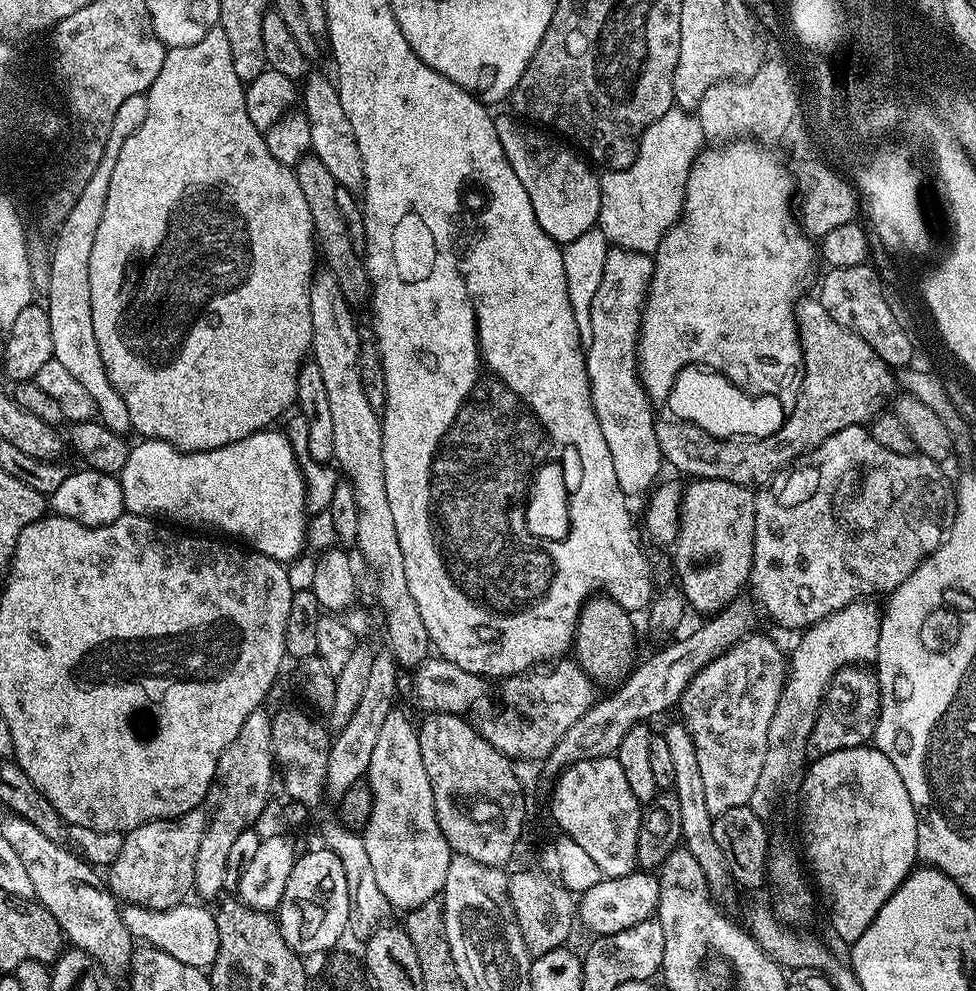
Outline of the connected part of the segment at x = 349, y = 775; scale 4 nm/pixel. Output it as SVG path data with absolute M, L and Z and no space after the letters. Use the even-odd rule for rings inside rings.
M388 650L377 651L373 667L369 671L369 681L362 690L361 701L350 721L333 739L330 756L327 759L325 791L338 800L342 794L359 783L368 773L372 752L378 742L380 729L390 711L395 707L396 688L398 686L398 663Z

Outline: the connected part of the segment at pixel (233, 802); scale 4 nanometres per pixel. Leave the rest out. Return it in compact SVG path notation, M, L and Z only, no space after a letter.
M267 711L250 714L238 730L238 738L226 746L218 758L216 773L208 788L206 811L208 825L202 842L198 845L198 858L194 858L195 895L219 897L225 891L226 858L230 846L242 834L242 830L255 825L258 814L270 803L272 792L272 772L274 776L274 757L272 754L272 718Z

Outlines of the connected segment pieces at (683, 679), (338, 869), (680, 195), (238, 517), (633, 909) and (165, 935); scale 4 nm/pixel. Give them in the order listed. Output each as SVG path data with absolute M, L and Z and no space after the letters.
M739 596L722 611L711 615L707 619L709 622L692 634L676 642L669 641L670 644L650 655L641 665L635 665L621 684L611 691L612 695L597 699L592 708L566 730L566 734L559 739L557 746L554 746L542 768L545 768L550 776L556 776L574 761L615 755L632 725L651 721L650 718L671 707L673 709L684 695L686 686L701 669L722 651L744 640L757 629L756 612L758 613L757 607L749 597Z
M317 846L313 852L297 855L296 861L294 862L293 870L290 872L290 878L287 879L286 890L282 896L282 900L278 907L278 923L280 925L280 933L282 938L286 938L286 946L290 946L290 950L294 950L301 956L301 958L309 958L315 952L324 952L327 948L332 948L340 939L344 936L344 931L349 931L350 925L348 919L350 918L350 894L346 890L346 870L342 870L342 861L338 859L338 854L334 854L329 848L323 846Z
M673 106L671 110L660 119L656 119L640 136L639 150L636 152L636 159L634 162L622 171L608 170L600 176L600 196L599 196L599 218L597 220L598 226L603 230L603 234L607 237L609 243L615 244L617 247L624 249L632 249L635 252L646 252L649 254L655 253L658 245L661 244L665 234L677 223L681 213L684 211L686 184L689 180L689 172L692 169L693 162L697 159L705 147L706 141L703 136L702 126L698 120L697 115Z
M276 430L255 432L238 442L230 442L209 452L184 452L166 440L144 438L136 442L140 444L133 443L128 449L126 466L122 466L118 477L122 486L125 513L155 518L172 526L207 530L209 533L243 542L251 551L260 552L271 560L289 562L306 547L309 539L307 490L300 461L289 437L283 431L272 431Z
M637 870L625 876L609 876L596 886L591 886L578 896L578 920L592 931L593 937L613 936L638 922L646 922L656 916L660 901L660 878L648 870Z
M185 902L166 910L150 910L146 906L124 904L121 907L122 922L126 922L126 930L145 945L166 950L166 954L178 958L178 962L186 962L186 966L194 966L201 970L211 969L218 958L218 926L213 909L203 908L200 904Z

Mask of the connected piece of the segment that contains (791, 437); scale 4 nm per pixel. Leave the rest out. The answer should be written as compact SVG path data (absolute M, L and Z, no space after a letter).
M801 299L796 305L796 329L800 332L800 345L804 355L800 393L796 399L796 405L787 413L781 429L770 434L769 437L760 439L724 439L712 437L706 430L684 420L660 418L656 422L656 433L664 464L674 466L677 472L688 478L725 480L755 489L757 486L773 483L785 469L795 464L801 456L807 456L826 438L838 434L838 430L846 430L846 426L855 424L867 425L885 411L884 403L896 388L896 380L892 377L895 376L893 369L888 367L886 361L865 340L858 338L858 334L834 322L834 318L830 318L826 306L822 306L819 299L808 299Z

